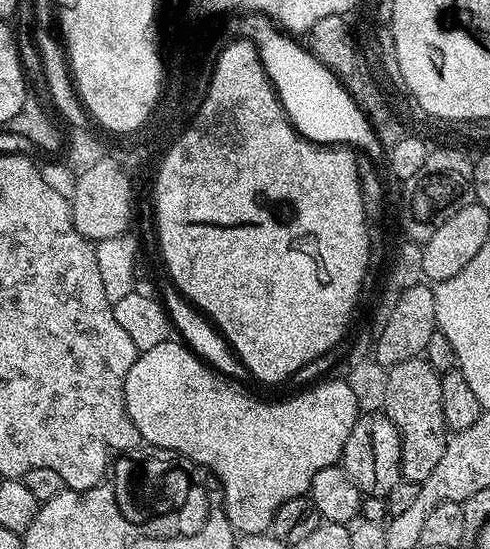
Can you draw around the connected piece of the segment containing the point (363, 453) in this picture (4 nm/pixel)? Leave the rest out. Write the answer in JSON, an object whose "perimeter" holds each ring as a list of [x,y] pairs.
{"perimeter":[[[376,409],[369,413],[361,414],[357,419],[350,437],[346,437],[346,445],[342,456],[342,466],[346,473],[350,473],[350,481],[358,485],[361,496],[373,499],[382,499],[388,496],[390,489],[402,481],[400,462],[402,461],[402,445],[400,434],[385,415],[383,410]]]}

